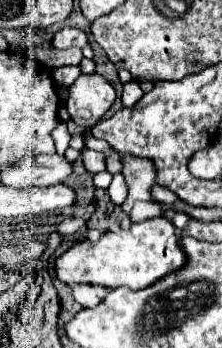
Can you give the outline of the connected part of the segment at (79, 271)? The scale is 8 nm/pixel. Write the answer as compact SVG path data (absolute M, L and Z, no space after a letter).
M153 217L141 223L131 223L129 229L107 231L95 243L89 239L75 243L69 251L57 257L55 273L63 283L95 283L109 289L129 287L135 291L155 283L161 275L177 271L183 263L185 253L179 247L175 227L165 217Z

